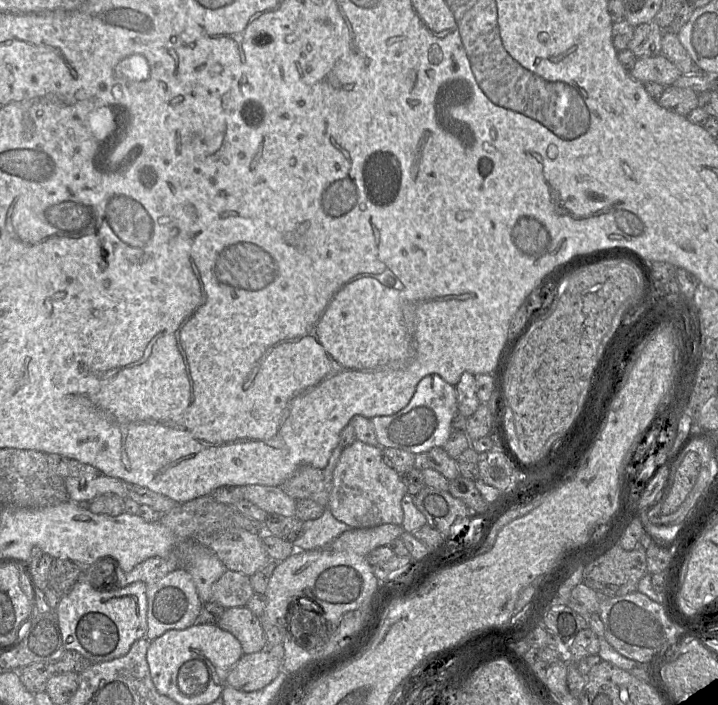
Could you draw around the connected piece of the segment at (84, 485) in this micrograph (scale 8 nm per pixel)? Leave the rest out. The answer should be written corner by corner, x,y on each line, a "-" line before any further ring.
101,474
94,479
78,479
67,477
65,485
71,501
91,502
94,498
103,494
114,494
122,499
128,497
128,483
118,478
106,476

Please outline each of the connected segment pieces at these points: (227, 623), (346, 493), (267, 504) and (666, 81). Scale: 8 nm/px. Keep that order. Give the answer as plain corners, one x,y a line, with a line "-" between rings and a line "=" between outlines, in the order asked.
246,606
226,609
218,625
240,641
244,654
259,652
267,647
261,618
=
356,439
343,449
334,469
328,509
338,521
352,529
382,524
401,525
403,521
401,500
405,494
401,476
384,457
383,448
=
242,486
244,499
255,504
268,514
295,516
296,500
287,495
280,486
=
663,54
637,58
634,67
629,71
631,76
642,82
655,82
665,87
673,85
682,76
681,71

